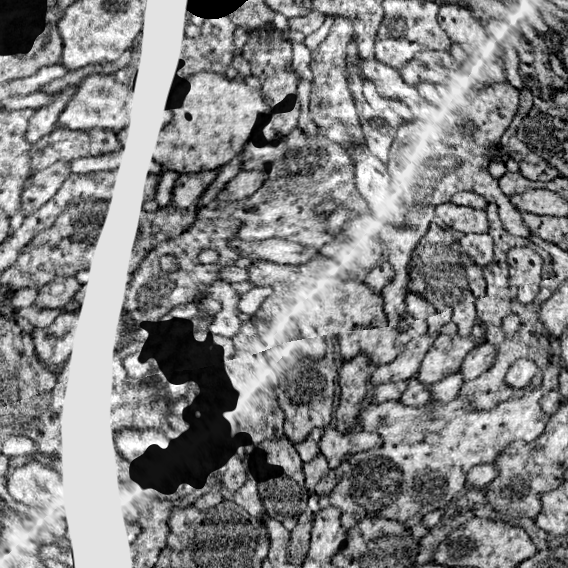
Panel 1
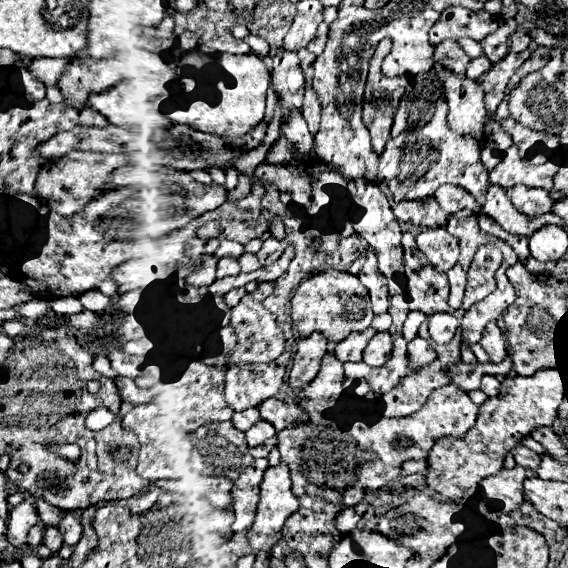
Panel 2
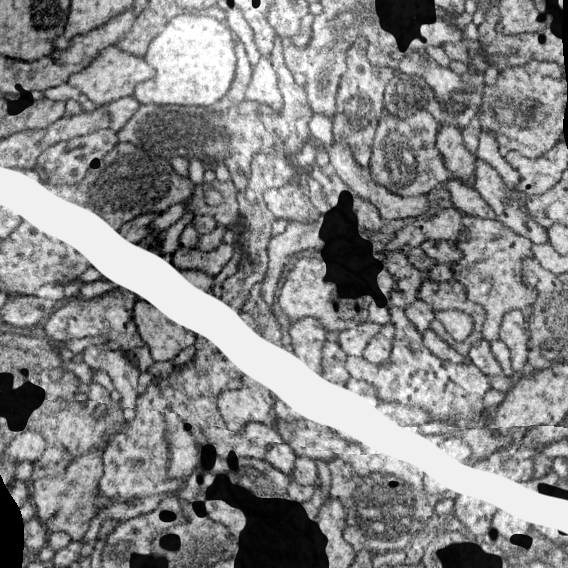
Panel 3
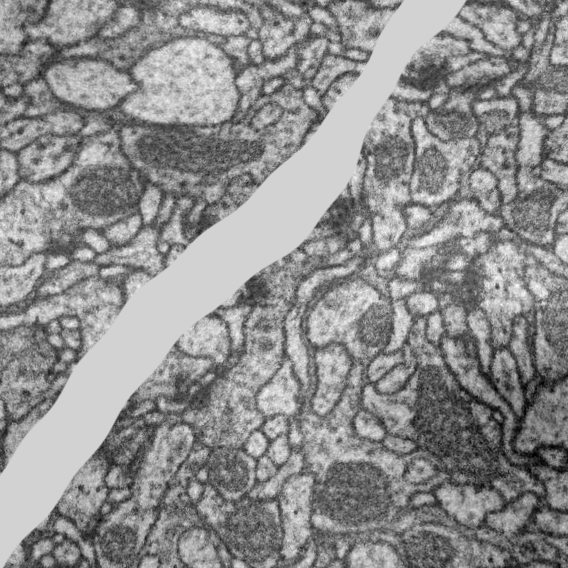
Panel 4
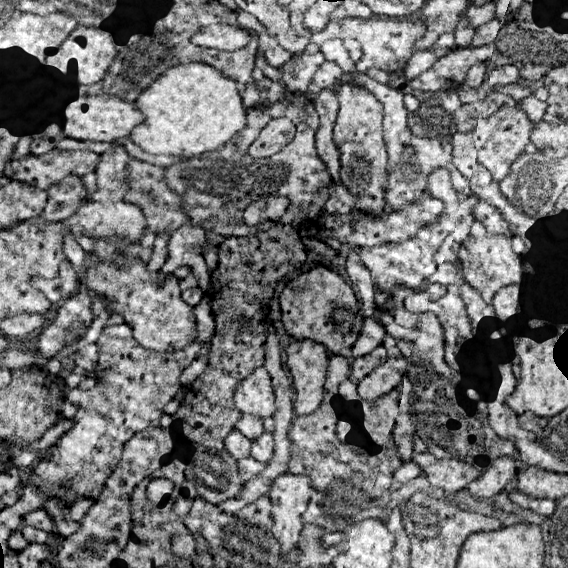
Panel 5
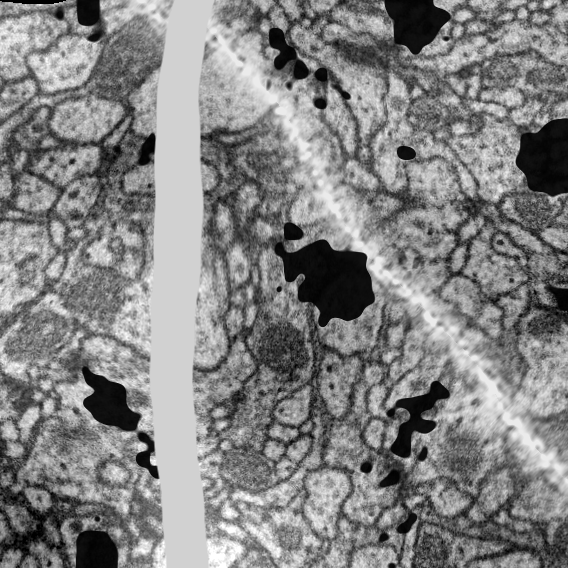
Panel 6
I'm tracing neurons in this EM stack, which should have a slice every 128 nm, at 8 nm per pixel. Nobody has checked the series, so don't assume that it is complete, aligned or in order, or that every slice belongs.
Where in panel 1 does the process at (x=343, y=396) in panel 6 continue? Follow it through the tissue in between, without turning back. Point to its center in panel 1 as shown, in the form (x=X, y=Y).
(x=353, y=376)

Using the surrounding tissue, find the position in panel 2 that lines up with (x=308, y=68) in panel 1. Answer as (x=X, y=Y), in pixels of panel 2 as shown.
(x=319, y=37)

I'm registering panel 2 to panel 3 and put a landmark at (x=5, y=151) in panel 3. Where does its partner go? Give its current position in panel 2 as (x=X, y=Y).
(x=4, y=165)

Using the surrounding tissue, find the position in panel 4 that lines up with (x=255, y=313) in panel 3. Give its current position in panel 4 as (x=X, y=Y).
(x=285, y=354)

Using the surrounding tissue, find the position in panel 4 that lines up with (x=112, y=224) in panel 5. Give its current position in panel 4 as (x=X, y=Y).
(x=90, y=190)

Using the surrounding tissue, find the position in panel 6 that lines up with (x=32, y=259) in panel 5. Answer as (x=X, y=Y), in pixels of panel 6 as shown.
(x=31, y=255)

